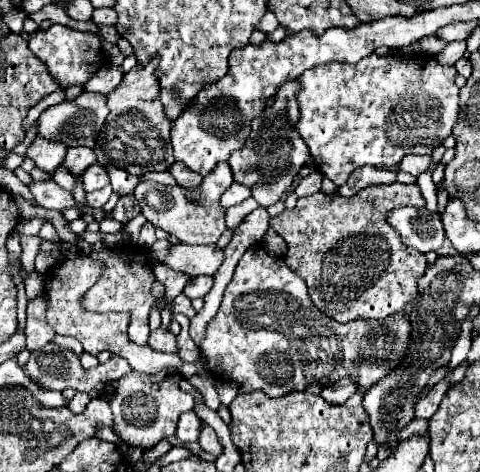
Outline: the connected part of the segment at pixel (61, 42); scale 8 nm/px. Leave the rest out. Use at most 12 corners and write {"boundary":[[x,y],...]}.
{"boundary":[[64,25],[28,47],[60,87],[86,85],[108,65],[102,39]]}

